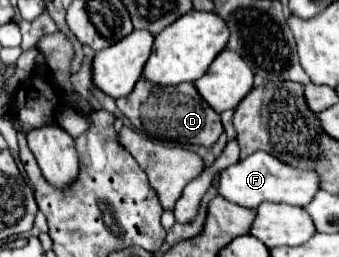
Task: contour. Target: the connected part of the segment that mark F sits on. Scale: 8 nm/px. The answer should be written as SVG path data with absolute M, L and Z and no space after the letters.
M256 151L256 153L248 155L246 159L224 169L218 177L216 191L218 191L218 195L226 197L228 201L244 205L244 207L258 207L262 201L288 203L288 205L302 207L302 205L310 203L314 193L318 191L318 175L312 171L294 169L264 151Z

